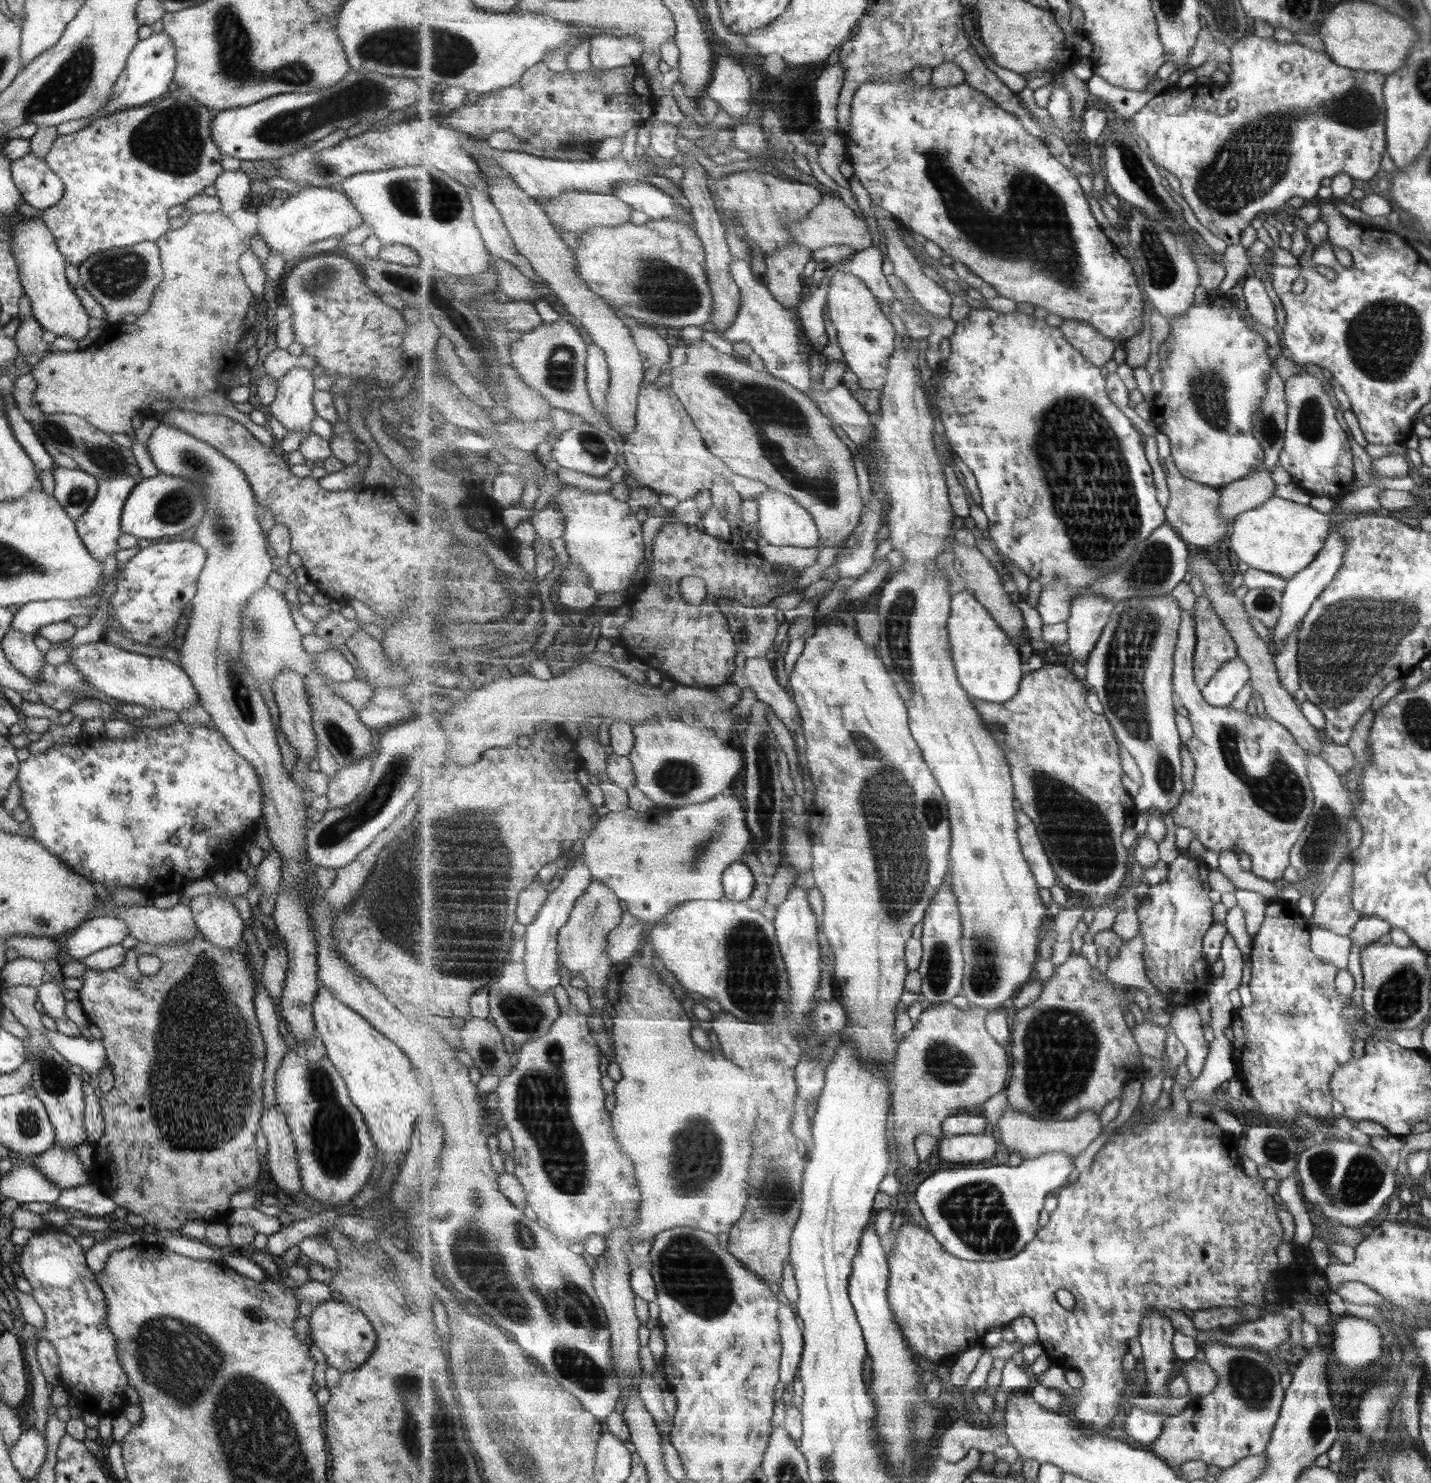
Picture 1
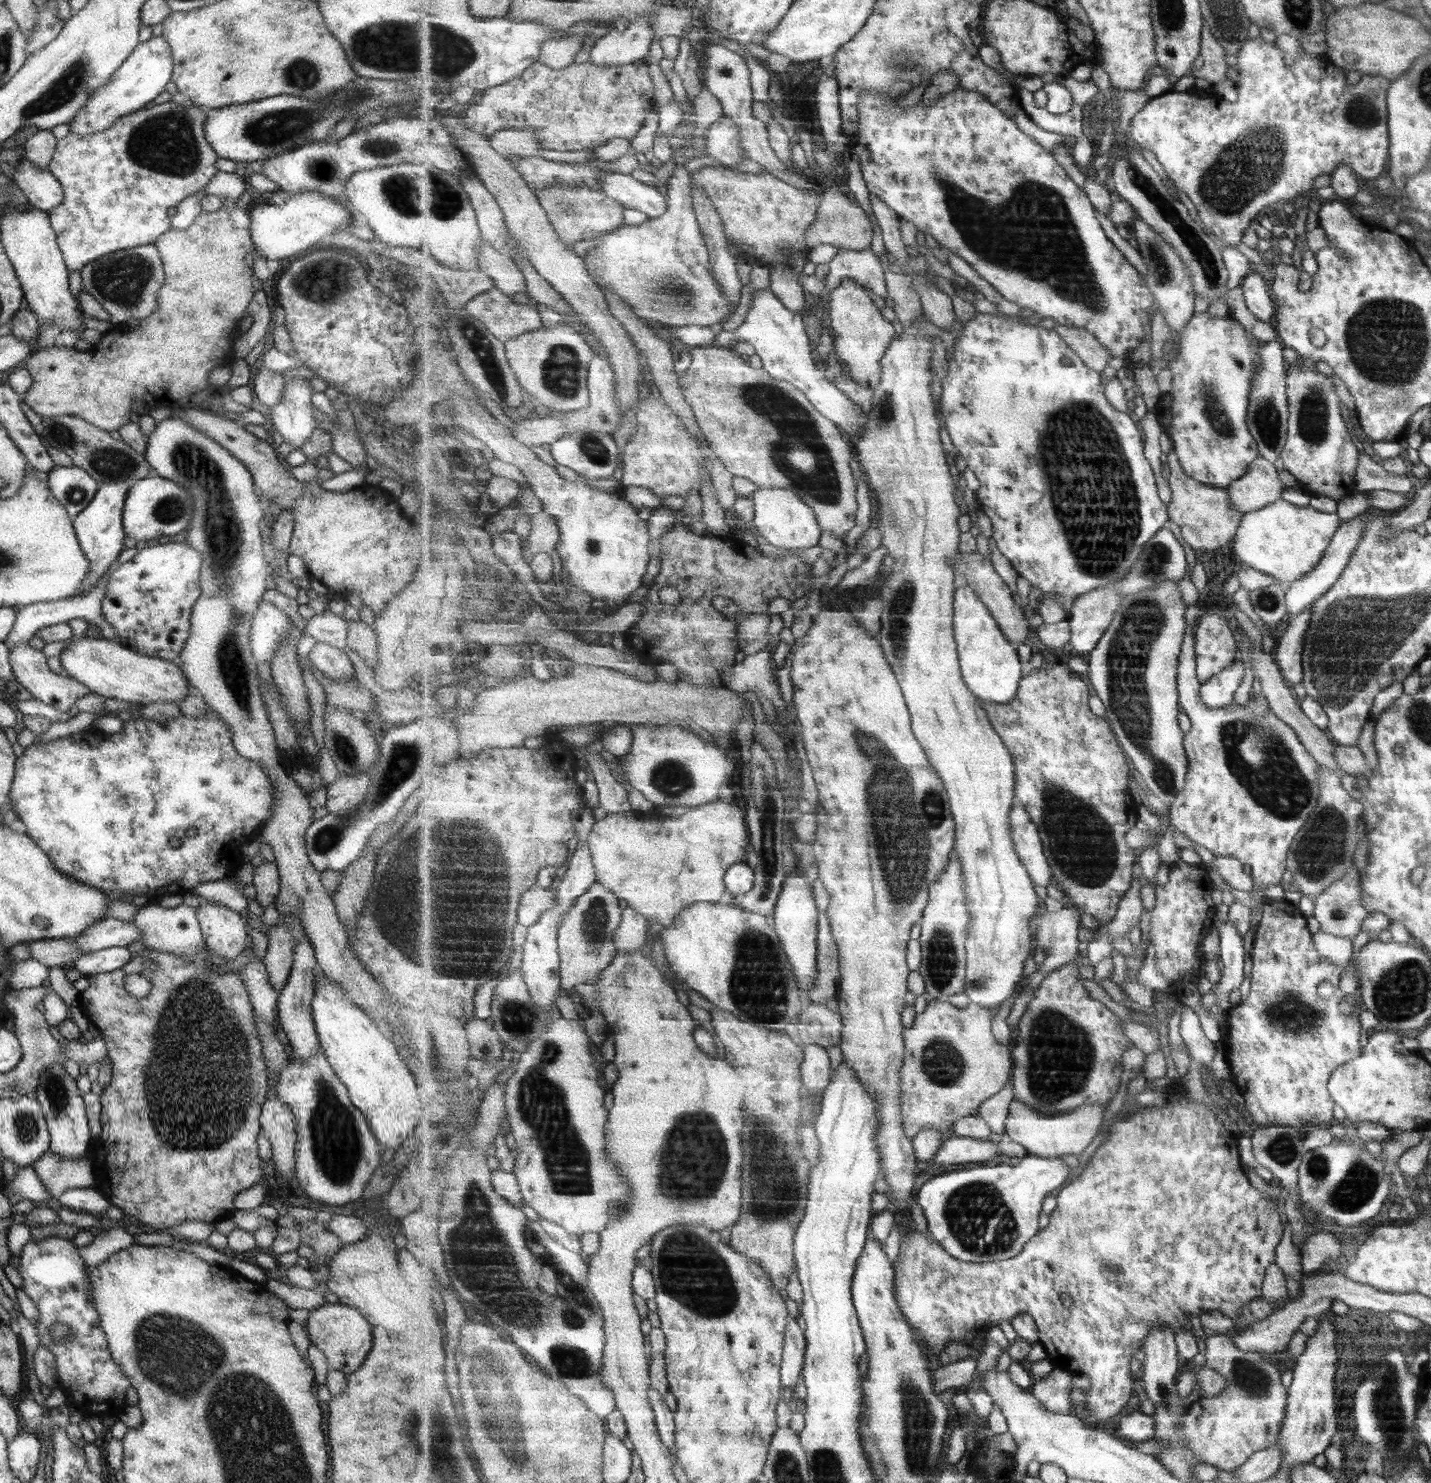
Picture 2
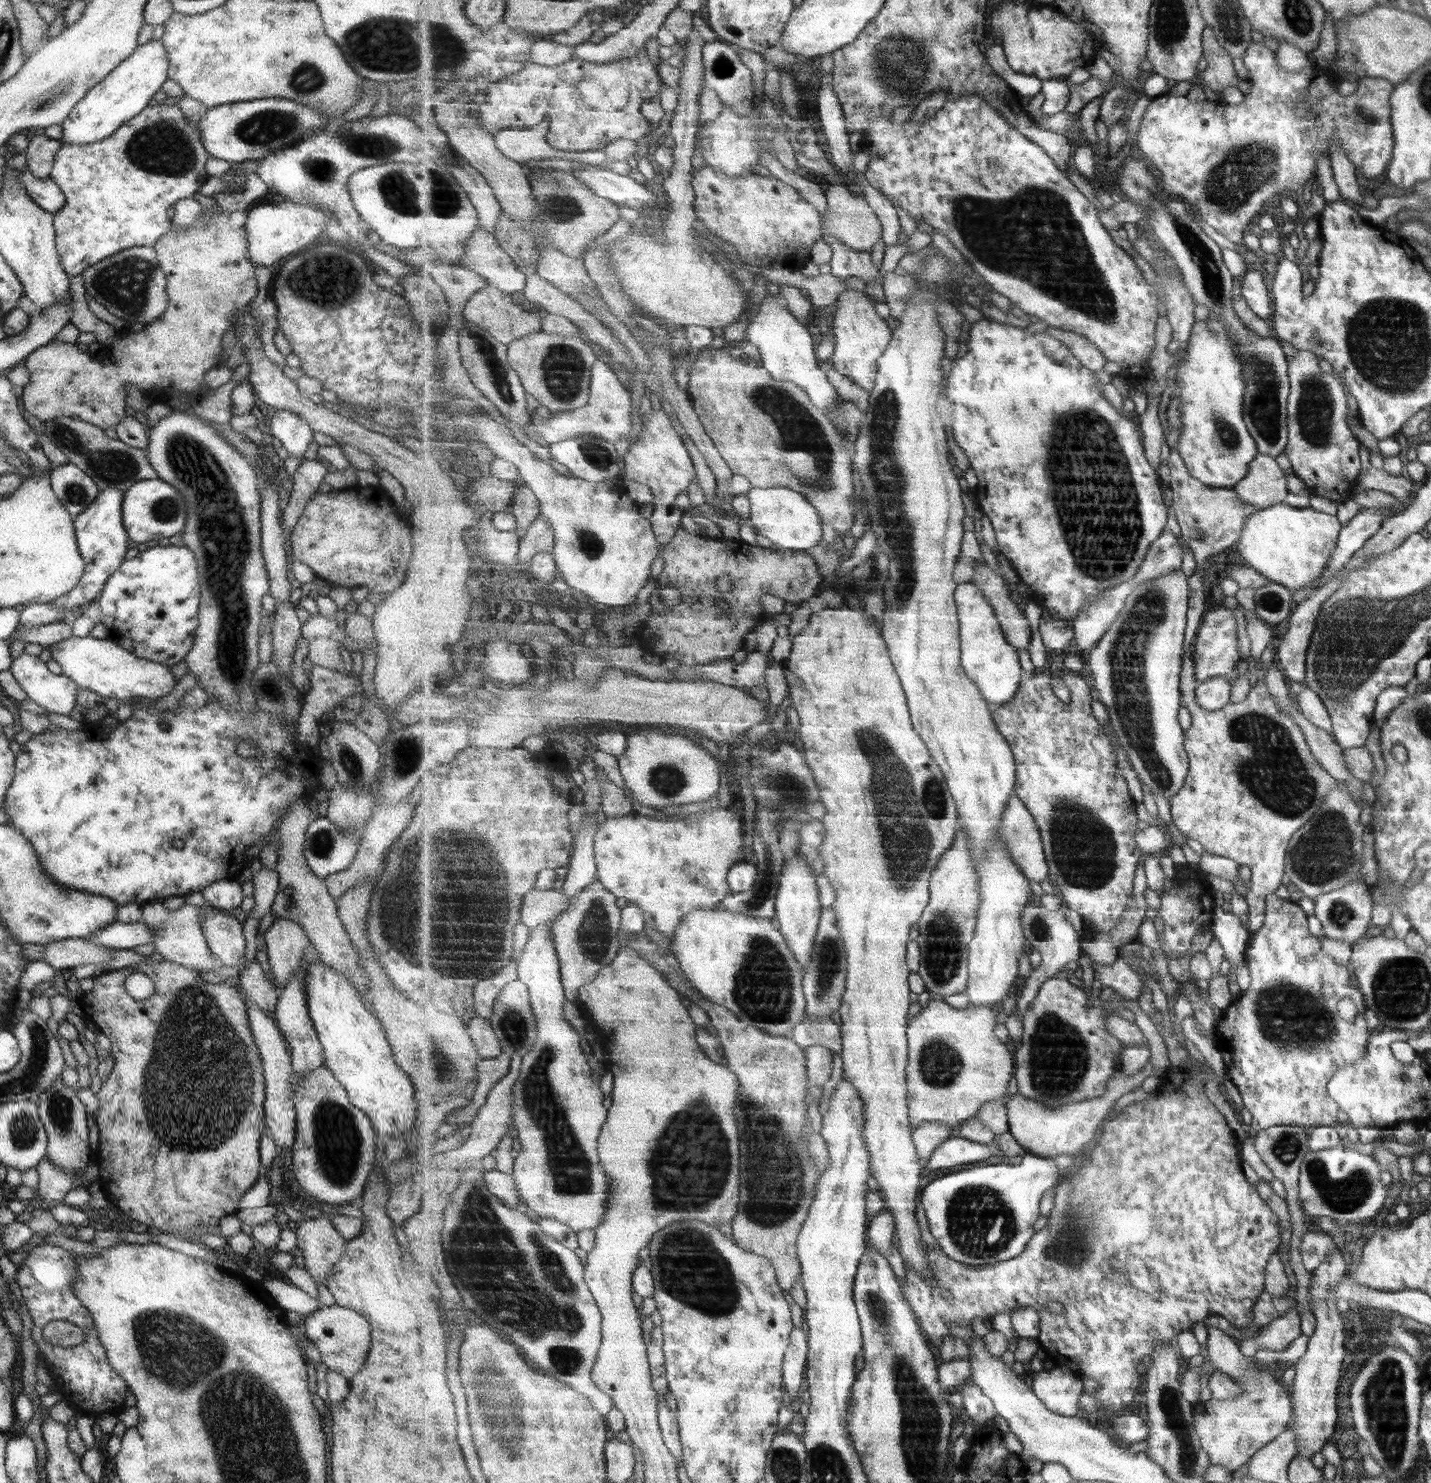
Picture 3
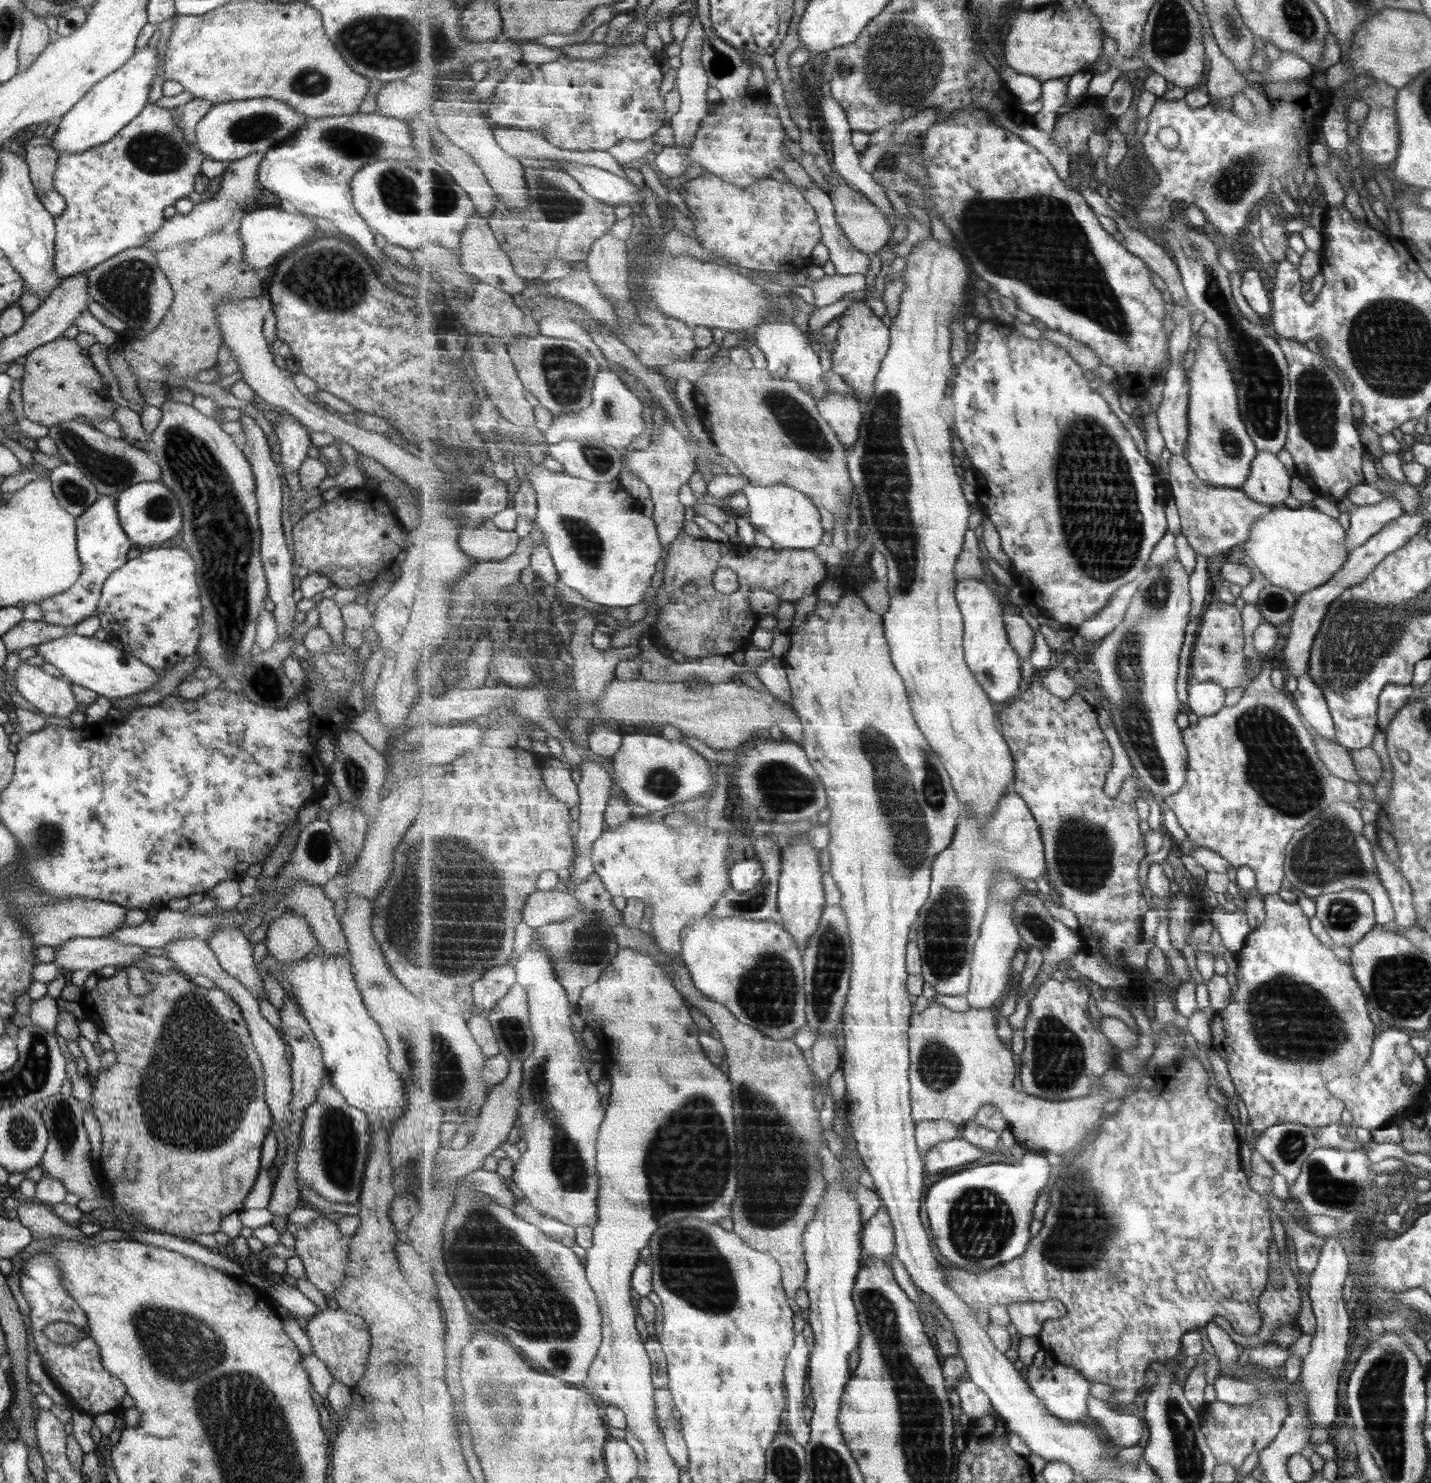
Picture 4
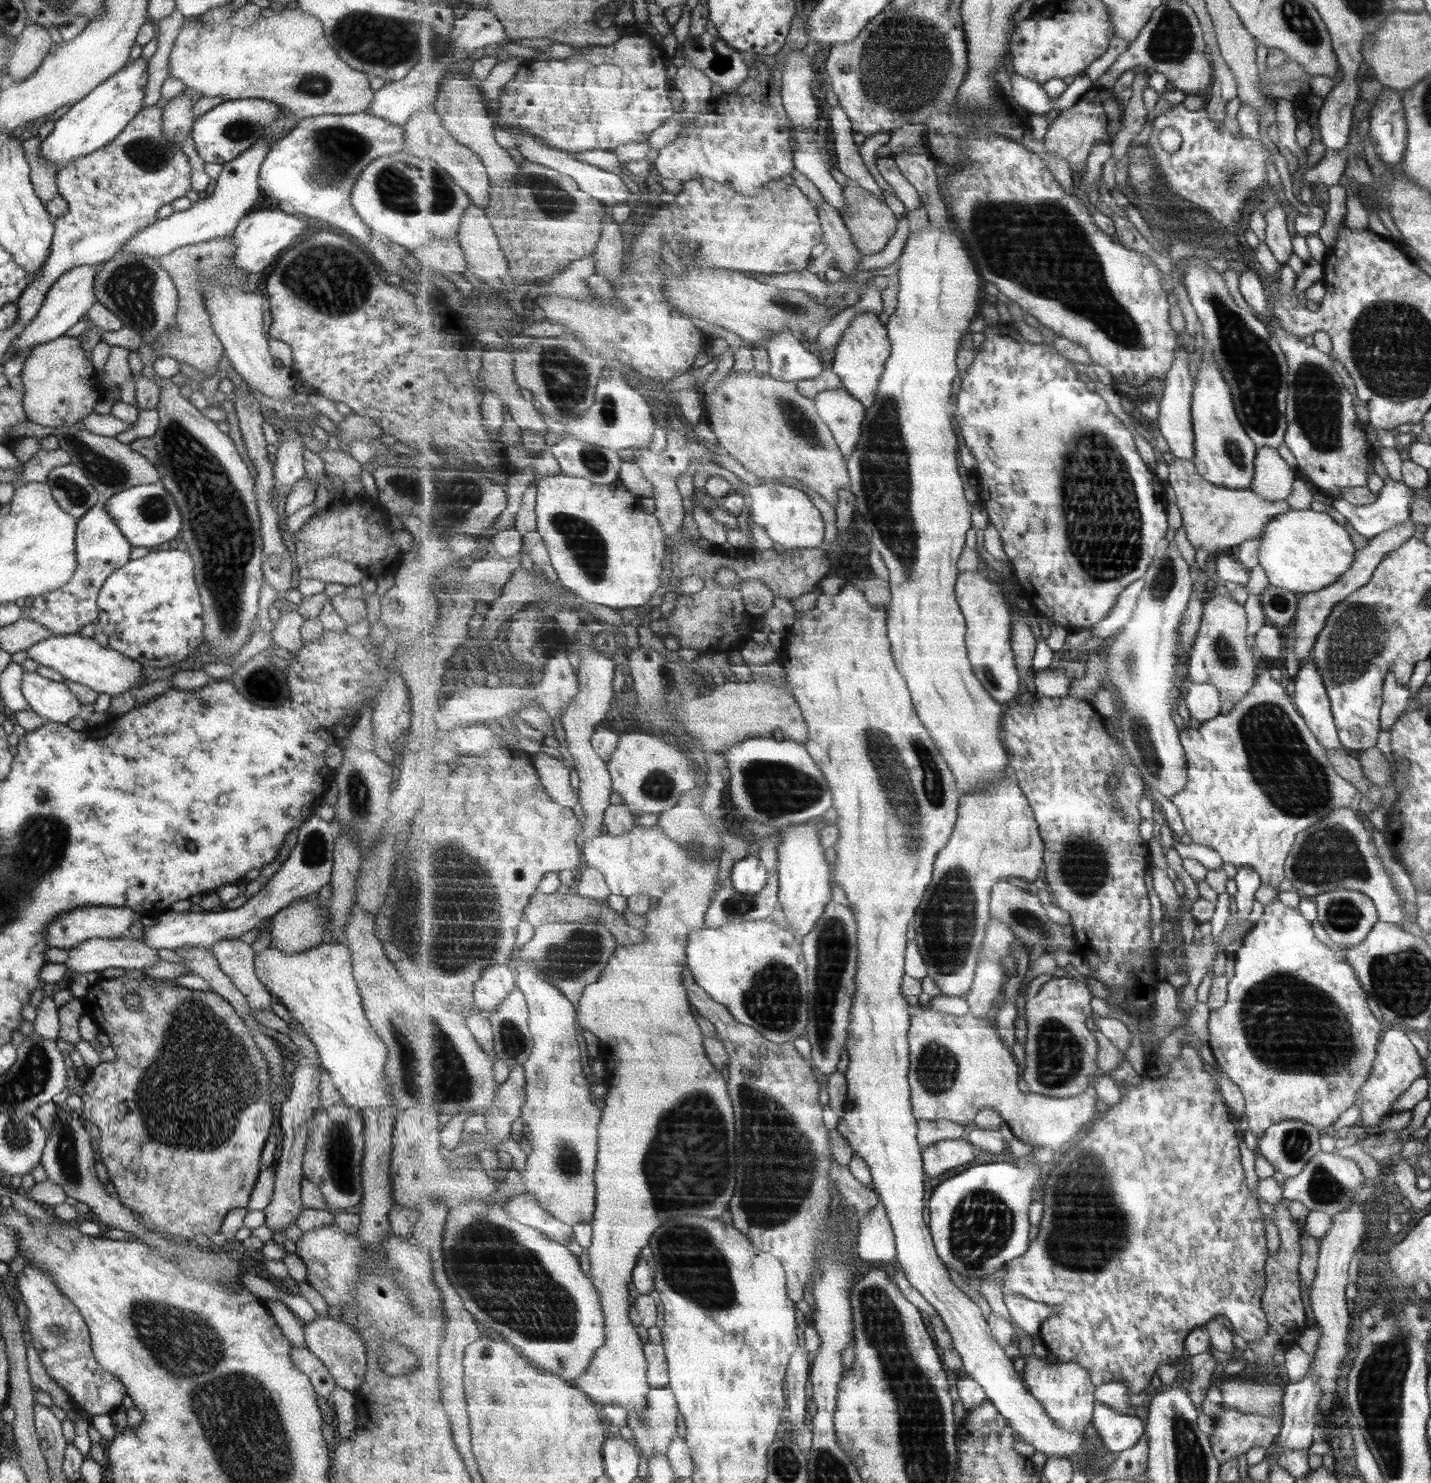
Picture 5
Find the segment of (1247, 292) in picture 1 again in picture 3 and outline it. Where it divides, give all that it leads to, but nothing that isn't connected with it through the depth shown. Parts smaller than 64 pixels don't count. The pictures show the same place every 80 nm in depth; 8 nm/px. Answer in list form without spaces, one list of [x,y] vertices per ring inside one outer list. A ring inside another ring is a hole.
[[[1245,271],[1240,280],[1240,291],[1248,309],[1258,318],[1267,318],[1272,313],[1272,299],[1263,283],[1262,272]]]

